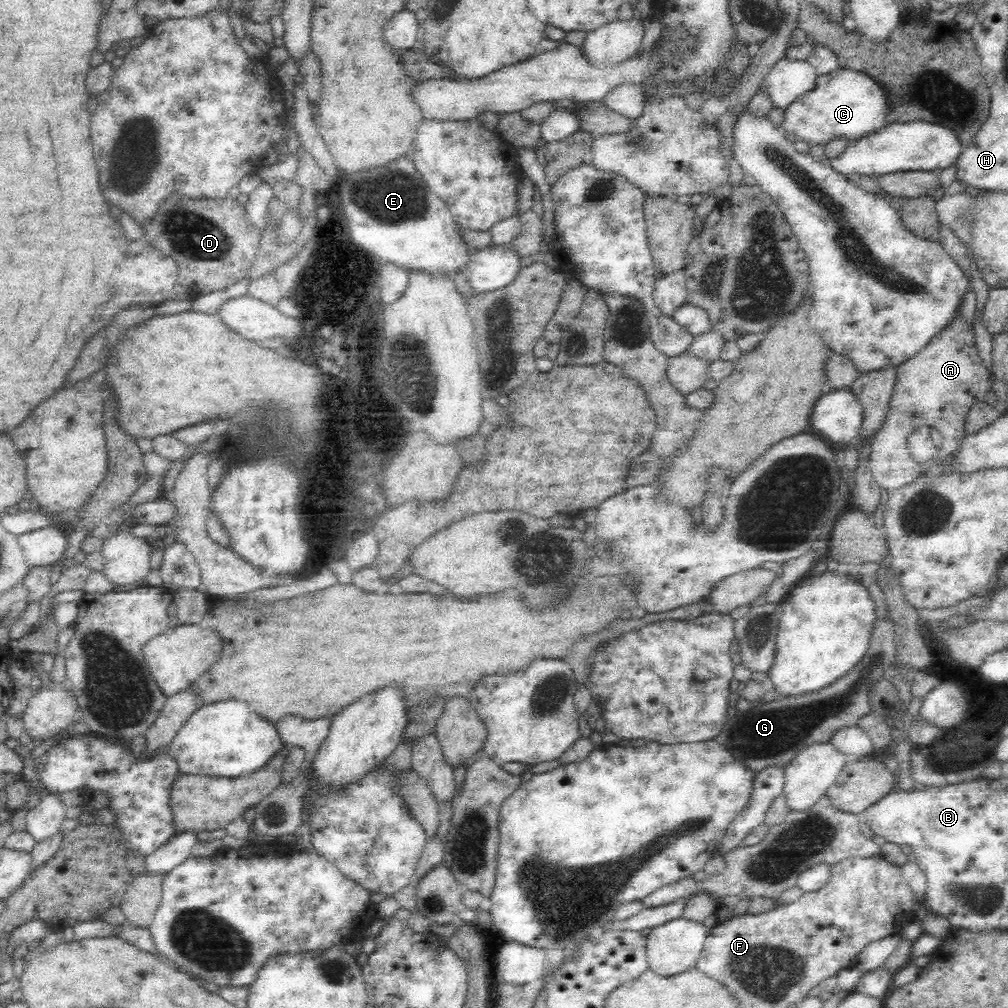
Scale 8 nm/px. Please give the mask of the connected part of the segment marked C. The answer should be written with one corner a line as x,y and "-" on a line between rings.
840,68
832,72
818,75
816,86
796,99
786,110
783,110
784,120
781,125
786,132
792,132
796,139
805,140
810,146
820,144
824,146
834,139
844,139
848,143
875,135
883,131
888,124
896,123
895,104
892,103
892,92
878,79
868,73
855,71
849,68

